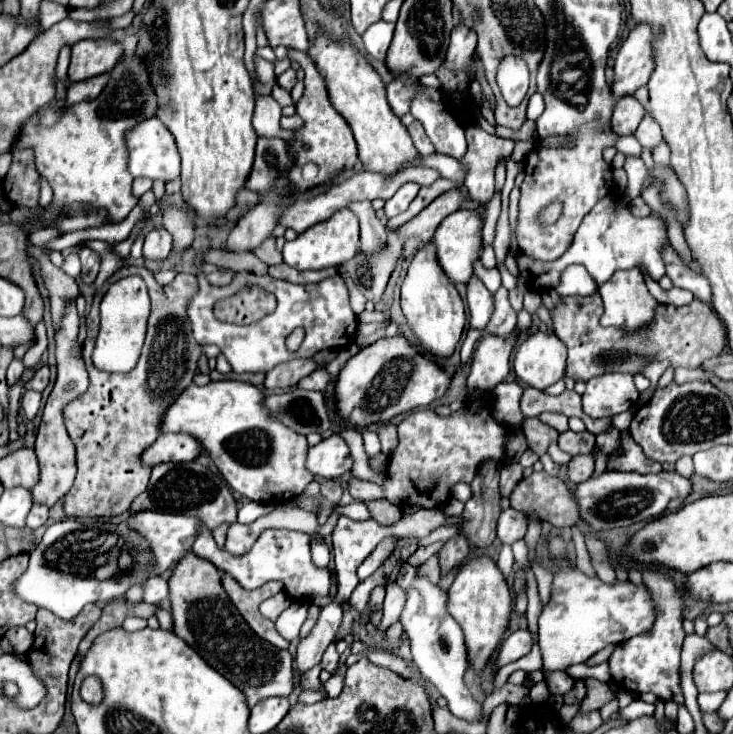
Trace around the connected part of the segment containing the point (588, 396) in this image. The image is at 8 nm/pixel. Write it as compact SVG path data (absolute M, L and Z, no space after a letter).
M605 373L587 381L581 399L583 411L593 419L601 419L631 409L639 399L639 391L633 385L633 375Z

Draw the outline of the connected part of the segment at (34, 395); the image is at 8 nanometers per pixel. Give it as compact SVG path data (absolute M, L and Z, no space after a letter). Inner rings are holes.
M25 391L23 393L21 407L23 407L23 413L27 419L35 417L35 413L39 411L39 405L41 405L41 393L37 393L37 391Z

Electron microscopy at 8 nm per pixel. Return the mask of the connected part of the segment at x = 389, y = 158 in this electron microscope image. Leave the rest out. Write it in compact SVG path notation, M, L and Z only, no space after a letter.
M319 33L315 43L311 43L309 47L309 55L315 59L317 67L325 71L329 99L333 107L349 123L357 141L359 161L365 165L367 171L393 175L401 169L403 163L415 161L415 157L421 157L409 137L407 127L389 109L389 103L385 97L385 85L381 77L349 41L337 41L329 33Z

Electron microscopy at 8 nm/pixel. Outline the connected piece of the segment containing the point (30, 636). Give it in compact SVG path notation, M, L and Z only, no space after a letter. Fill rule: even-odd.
M25 626L11 628L5 636L18 653L27 653L34 641L34 634L29 632Z

